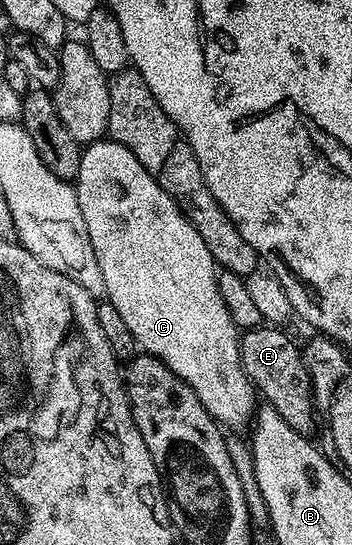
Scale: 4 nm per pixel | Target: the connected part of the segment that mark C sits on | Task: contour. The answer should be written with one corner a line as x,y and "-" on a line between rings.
112,140
91,142
82,149
75,189
79,208
83,212
83,224
87,224
87,236
91,236
91,248
95,248
95,260
99,260
99,272
103,272
105,298
111,304
115,304
115,308
119,311
119,316
123,316
127,328
131,328
134,343
144,353
163,360
163,364
167,364
167,368
171,368
171,372
175,372
175,376
179,376
179,380
183,380
193,389
195,396
199,396
203,408
207,408
210,416
222,427
245,425
248,427
254,421
255,407
258,405
259,398
255,393
253,383
243,372
239,331
231,320
231,312
227,312
227,304
223,304
223,296
219,296
219,284
217,283
219,267
214,262
211,252
207,252
207,244
203,244
203,236
199,236
199,232
195,232
195,228
189,223
188,217
177,199
161,187
160,181
155,175
147,172
147,168
143,168
143,164
139,164
139,160
135,160
135,156
131,156
128,148

